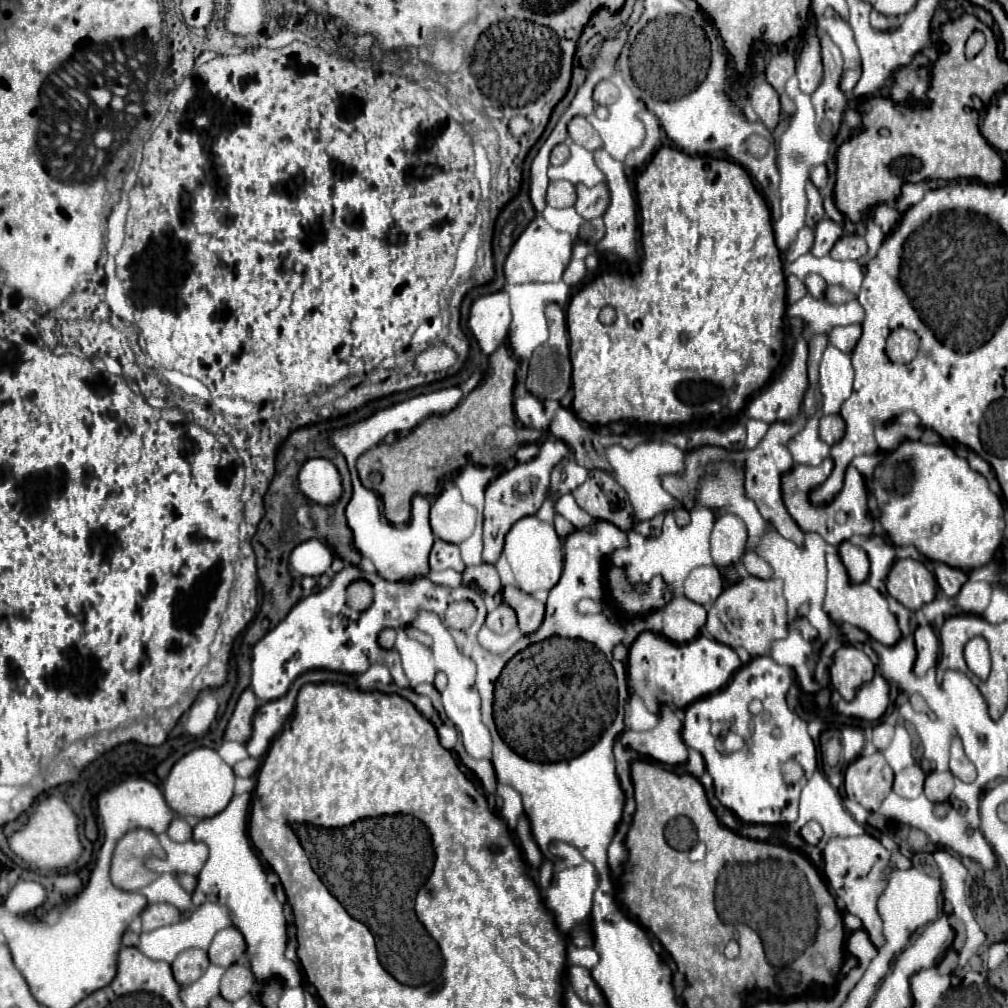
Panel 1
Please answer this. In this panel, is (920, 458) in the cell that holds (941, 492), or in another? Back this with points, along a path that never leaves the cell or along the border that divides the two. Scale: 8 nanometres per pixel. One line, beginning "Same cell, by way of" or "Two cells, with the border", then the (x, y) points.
Same cell, by way of (929, 485)

